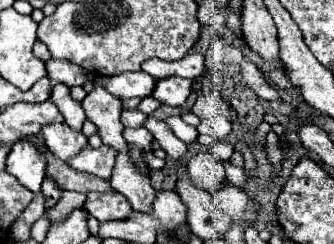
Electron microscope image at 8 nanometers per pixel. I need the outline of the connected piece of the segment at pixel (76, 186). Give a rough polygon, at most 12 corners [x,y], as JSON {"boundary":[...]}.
{"boundary":[[40,137],[34,143],[44,149],[48,175],[60,189],[90,193],[114,191],[110,181],[70,169],[48,153]]}

